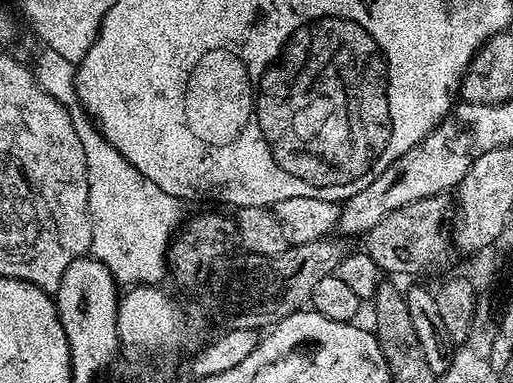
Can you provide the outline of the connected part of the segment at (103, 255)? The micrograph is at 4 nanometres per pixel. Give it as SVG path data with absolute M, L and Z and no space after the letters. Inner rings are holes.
M45 48L38 58L37 65L32 65L33 77L39 86L51 94L57 102L69 111L75 126L75 134L79 134L79 142L83 142L83 154L87 158L87 190L89 191L89 217L93 223L93 259L103 262L112 272L114 280L121 286L157 286L167 276L167 257L170 243L182 223L182 201L176 200L167 190L155 186L151 178L147 178L131 166L127 158L101 133L92 116L81 107L77 99L77 70L74 61L55 54L55 50Z

